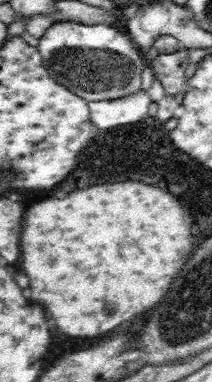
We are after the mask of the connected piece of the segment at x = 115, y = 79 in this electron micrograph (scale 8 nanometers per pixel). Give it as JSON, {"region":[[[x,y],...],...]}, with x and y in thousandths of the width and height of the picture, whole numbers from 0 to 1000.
{"region":[[[264,55],[184,99],[175,123],[226,196],[415,270],[552,257],[665,230],[675,144],[613,97],[547,71]]]}

